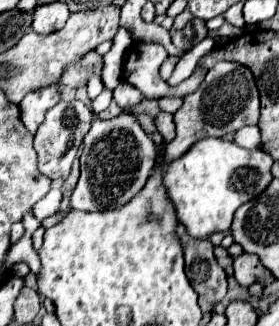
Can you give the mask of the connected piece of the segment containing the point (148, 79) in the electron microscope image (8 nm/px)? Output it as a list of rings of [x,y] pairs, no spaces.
[[[132,43],[126,59],[124,59],[124,79],[134,85],[138,91],[142,91],[148,99],[160,99],[160,97],[186,97],[188,93],[194,93],[204,79],[204,71],[196,69],[190,79],[186,79],[178,87],[168,87],[160,75],[158,69],[166,61],[168,51],[160,43]]]

